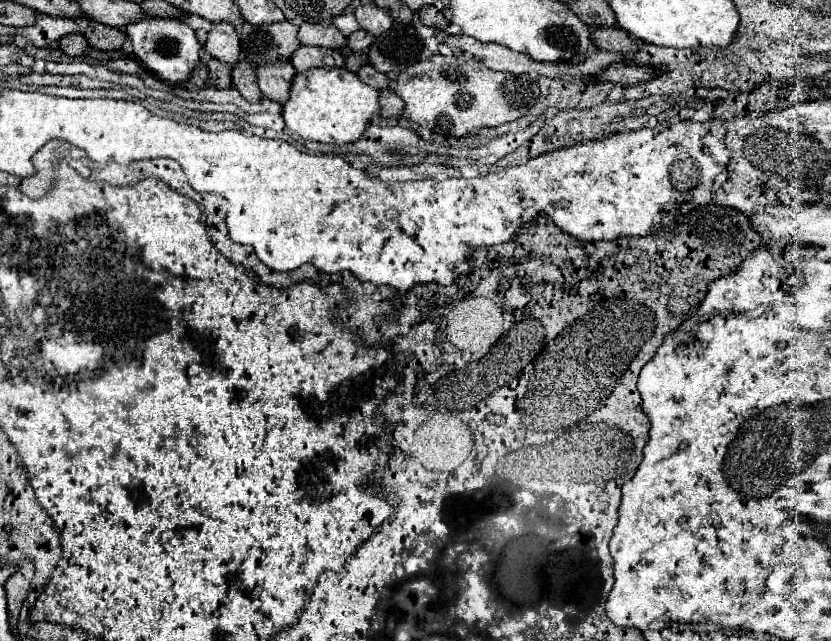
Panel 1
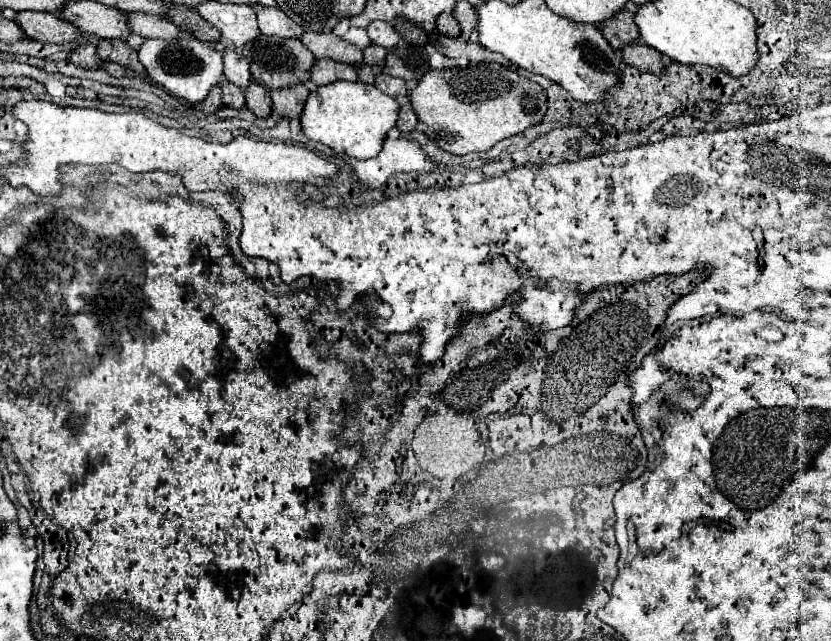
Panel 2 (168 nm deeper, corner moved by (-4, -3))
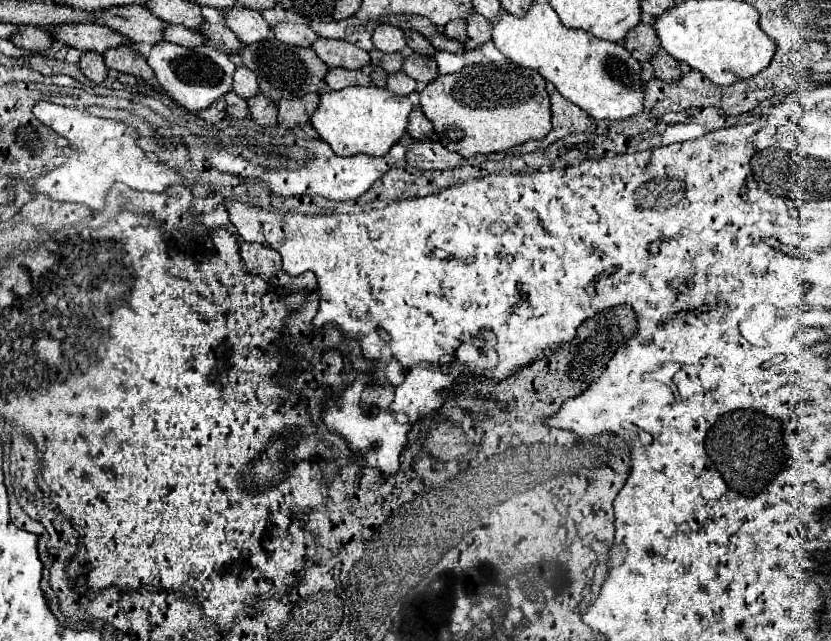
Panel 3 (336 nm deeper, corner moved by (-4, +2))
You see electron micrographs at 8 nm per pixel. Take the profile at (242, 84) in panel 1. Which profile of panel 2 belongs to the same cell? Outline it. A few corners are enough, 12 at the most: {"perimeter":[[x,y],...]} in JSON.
{"perimeter":[[252,80],[246,108],[260,118],[270,116],[268,88]]}

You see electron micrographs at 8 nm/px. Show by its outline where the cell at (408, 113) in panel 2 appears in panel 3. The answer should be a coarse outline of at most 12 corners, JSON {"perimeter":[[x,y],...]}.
{"perimeter":[[420,109],[412,111],[408,133],[416,141],[434,135],[432,123]]}

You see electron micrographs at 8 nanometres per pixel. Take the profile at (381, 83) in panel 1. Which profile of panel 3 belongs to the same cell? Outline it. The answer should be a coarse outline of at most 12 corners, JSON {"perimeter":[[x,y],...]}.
{"perimeter":[[404,71],[388,75],[386,87],[396,95],[416,91],[416,81]]}

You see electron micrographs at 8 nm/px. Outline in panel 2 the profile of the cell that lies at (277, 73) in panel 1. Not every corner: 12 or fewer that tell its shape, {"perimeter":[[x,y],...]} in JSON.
{"perimeter":[[306,84],[270,90],[272,110],[300,118],[308,94]]}

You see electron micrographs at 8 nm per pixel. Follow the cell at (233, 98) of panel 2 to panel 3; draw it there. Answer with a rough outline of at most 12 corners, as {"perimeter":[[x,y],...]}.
{"perimeter":[[234,91],[226,93],[226,113],[232,119],[248,117],[248,105]]}

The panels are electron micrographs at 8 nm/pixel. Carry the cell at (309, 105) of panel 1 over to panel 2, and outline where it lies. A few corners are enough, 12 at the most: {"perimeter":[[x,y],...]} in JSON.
{"perimeter":[[336,80],[308,94],[300,124],[338,154],[374,158],[398,102]]}

